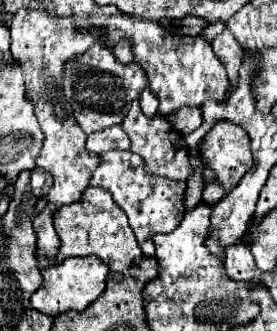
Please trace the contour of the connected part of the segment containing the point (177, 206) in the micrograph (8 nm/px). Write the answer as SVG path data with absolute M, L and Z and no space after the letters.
M109 151L101 155L101 165L95 169L91 185L105 187L113 195L115 203L129 217L129 225L143 253L149 257L155 253L155 245L151 237L157 233L173 231L185 213L185 207L183 207L185 181L171 181L167 177L157 177L147 173L143 159L131 151Z

